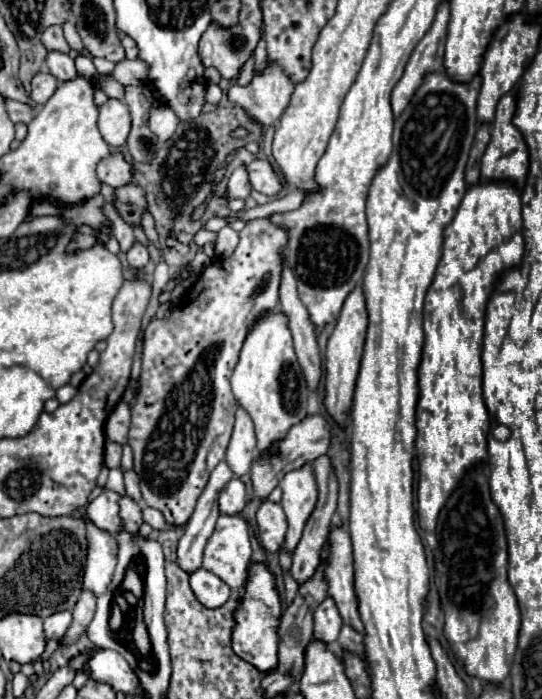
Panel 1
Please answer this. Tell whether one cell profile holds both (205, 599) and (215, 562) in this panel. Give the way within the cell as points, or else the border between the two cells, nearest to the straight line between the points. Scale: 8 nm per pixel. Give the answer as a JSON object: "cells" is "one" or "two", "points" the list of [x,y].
{"cells":"two","points":[[202,567],[221,578],[233,591],[233,594]]}

